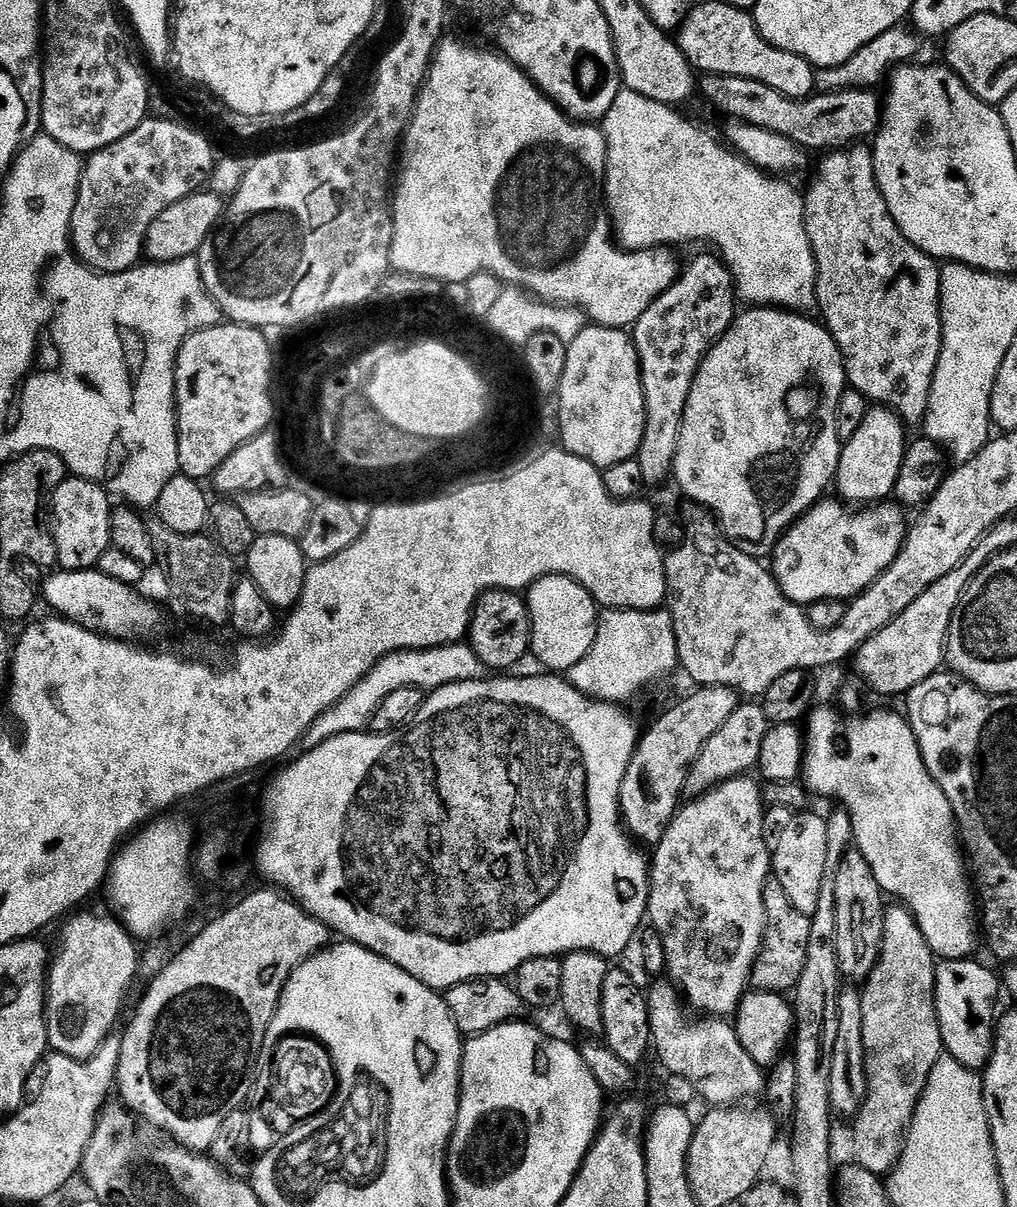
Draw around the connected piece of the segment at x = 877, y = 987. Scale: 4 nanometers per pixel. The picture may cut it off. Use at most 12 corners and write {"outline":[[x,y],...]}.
{"outline":[[884,913],[860,992],[851,1159],[891,1173],[945,1055],[937,957]]}

